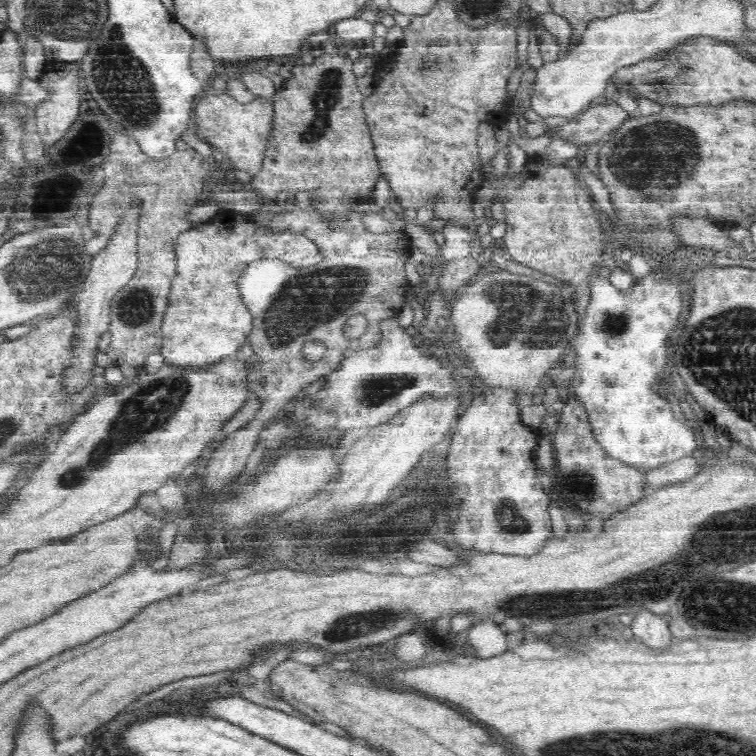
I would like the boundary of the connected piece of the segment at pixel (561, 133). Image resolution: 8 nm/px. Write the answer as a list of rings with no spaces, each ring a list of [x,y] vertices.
[[[603,100],[573,114],[560,126],[544,123],[546,130],[543,135],[584,148],[592,142],[602,142],[627,116],[628,110],[616,100]]]

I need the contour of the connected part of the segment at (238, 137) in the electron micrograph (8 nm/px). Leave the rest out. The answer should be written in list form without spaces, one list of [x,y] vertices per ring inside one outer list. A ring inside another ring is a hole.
[[[211,93],[197,104],[195,120],[212,148],[227,156],[234,168],[256,176],[262,170],[266,150],[270,148],[274,114],[274,103],[270,99],[257,97],[250,103],[242,104],[229,93]]]

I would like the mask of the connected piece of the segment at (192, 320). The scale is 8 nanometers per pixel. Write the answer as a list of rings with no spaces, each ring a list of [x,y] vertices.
[[[226,211],[222,212],[220,218],[216,220],[216,214],[214,214],[206,222],[192,224],[190,228],[186,228],[184,232],[180,232],[176,236],[176,244],[174,244],[176,276],[172,278],[170,304],[168,304],[168,310],[164,316],[164,326],[162,326],[163,348],[160,353],[165,361],[201,367],[210,361],[234,353],[236,348],[243,345],[240,342],[242,342],[244,334],[249,334],[252,330],[254,318],[240,298],[238,278],[250,263],[258,260],[278,259],[292,268],[306,268],[306,266],[314,266],[325,259],[325,253],[320,249],[319,244],[306,233],[294,231],[294,229],[274,229],[274,227],[270,227],[270,219],[266,221],[266,224],[260,224],[258,220],[252,220],[252,215]]]

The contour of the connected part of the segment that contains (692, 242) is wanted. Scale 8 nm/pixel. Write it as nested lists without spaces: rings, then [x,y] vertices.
[[[676,220],[674,229],[680,233],[682,241],[687,246],[701,246],[707,251],[716,251],[718,254],[735,256],[746,254],[746,250],[730,237],[729,232],[724,232],[720,227],[704,220]]]

